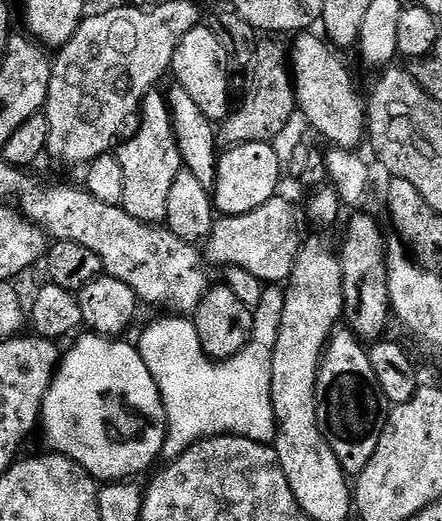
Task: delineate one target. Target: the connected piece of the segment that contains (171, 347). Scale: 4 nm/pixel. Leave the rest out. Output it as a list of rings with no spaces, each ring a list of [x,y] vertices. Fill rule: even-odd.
[[[268,285],[264,287],[260,306],[255,308],[256,324],[252,330],[252,340],[238,353],[229,359],[209,359],[198,341],[196,324],[188,317],[168,317],[152,323],[140,335],[138,350],[150,377],[158,385],[162,405],[168,414],[168,436],[162,452],[165,460],[176,459],[183,451],[188,451],[200,439],[211,435],[241,435],[259,443],[269,445],[276,442],[276,414],[272,404],[272,362],[274,345],[278,345],[278,325],[282,325],[284,308],[284,287]]]

